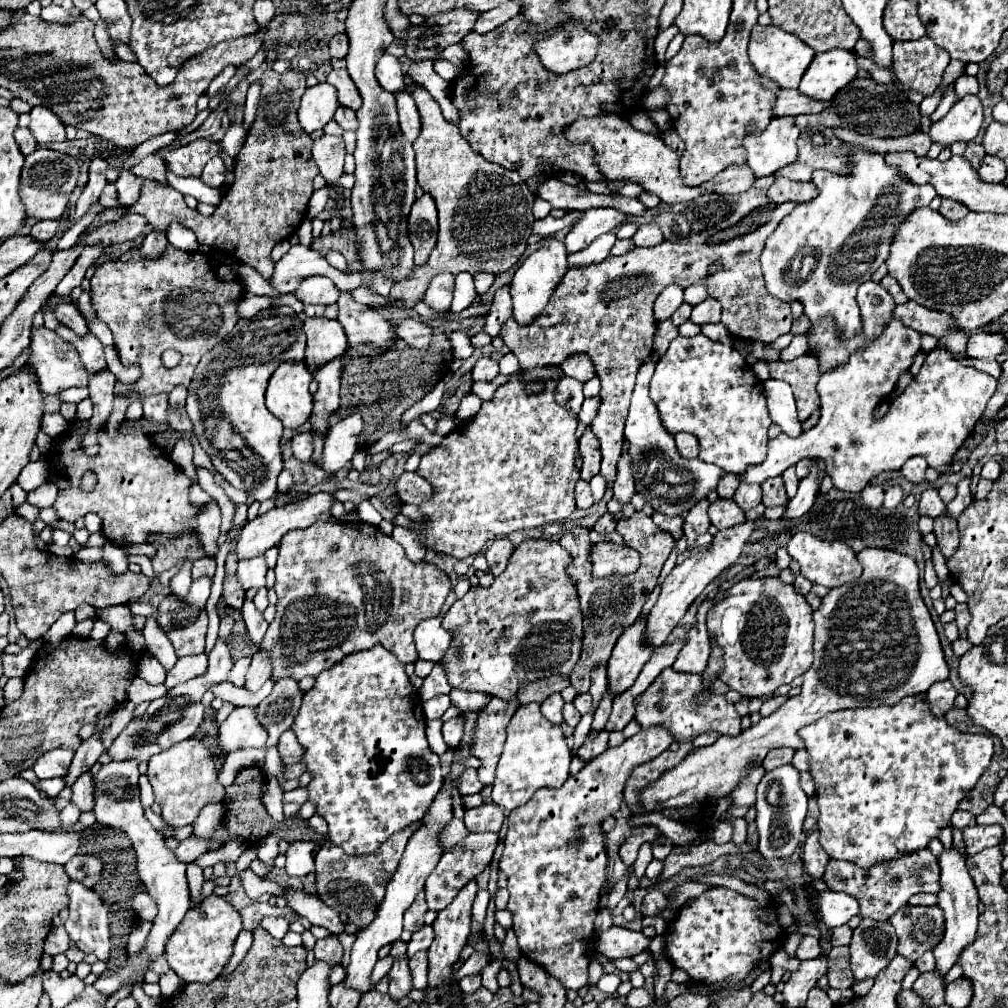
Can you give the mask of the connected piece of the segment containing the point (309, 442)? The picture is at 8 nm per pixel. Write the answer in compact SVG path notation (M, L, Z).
M311 433L295 435L291 439L291 445L293 445L293 453L299 461L303 461L303 463L311 461L311 455L313 455L313 435Z

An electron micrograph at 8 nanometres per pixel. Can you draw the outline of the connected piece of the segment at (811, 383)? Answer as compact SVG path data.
M809 353L797 357L795 361L775 361L769 363L769 377L787 381L793 389L799 421L805 421L813 411L819 409L819 395L817 395L817 381L819 381L819 369L817 359Z

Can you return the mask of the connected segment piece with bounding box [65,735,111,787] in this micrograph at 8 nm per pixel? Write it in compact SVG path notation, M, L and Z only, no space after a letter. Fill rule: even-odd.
M97 735L91 737L91 739L87 739L85 743L81 743L81 747L77 749L77 753L75 753L73 761L71 761L71 767L69 767L67 775L65 775L67 787L73 785L73 781L77 781L77 777L79 777L81 773L89 771L89 769L97 763L97 759L99 759L99 763L109 763L109 761L111 761L111 757L107 755L107 751L103 751L103 749L105 749L105 747L103 747L103 743L99 741ZM101 751L103 751L103 755L101 755Z

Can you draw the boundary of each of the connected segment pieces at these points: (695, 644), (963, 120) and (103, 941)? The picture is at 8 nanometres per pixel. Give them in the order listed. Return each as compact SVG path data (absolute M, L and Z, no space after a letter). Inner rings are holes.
M707 599L701 603L699 611L697 611L697 627L691 627L687 637L687 645L681 649L677 661L673 663L673 669L675 671L683 671L683 673L697 673L701 675L707 667L707 659L709 659L709 635L707 635L707 629L705 629L705 617L707 617L707 611L711 609L713 601Z
M967 95L957 101L941 121L931 125L929 137L941 147L949 147L957 141L969 143L977 137L983 119L981 101L977 95Z
M77 881L69 883L69 919L65 929L71 941L85 953L97 955L99 961L109 959L111 933L109 913L95 891Z

